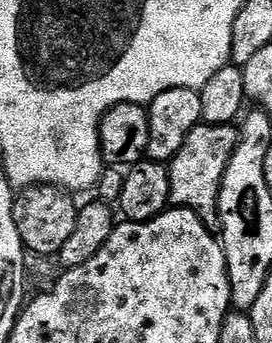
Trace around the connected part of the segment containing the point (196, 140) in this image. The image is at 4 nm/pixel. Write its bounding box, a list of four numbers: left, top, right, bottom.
[169,123,239,231]

